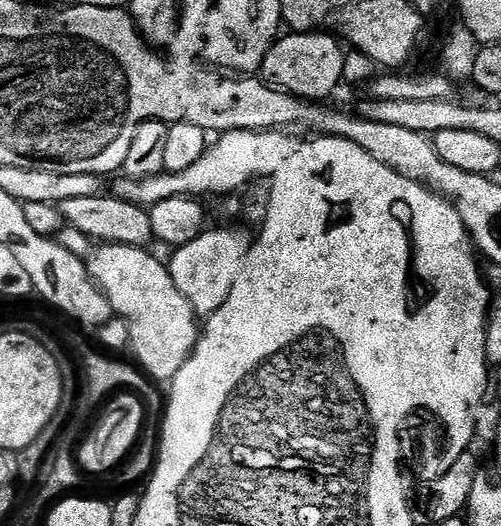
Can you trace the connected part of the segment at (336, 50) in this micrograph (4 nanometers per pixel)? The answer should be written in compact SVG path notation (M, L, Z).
M319 31L280 35L263 59L261 69L263 83L279 92L286 92L288 96L297 96L300 100L308 102L323 102L328 99L326 96L333 95L338 90L339 84L344 83L345 48L334 35L326 36Z

